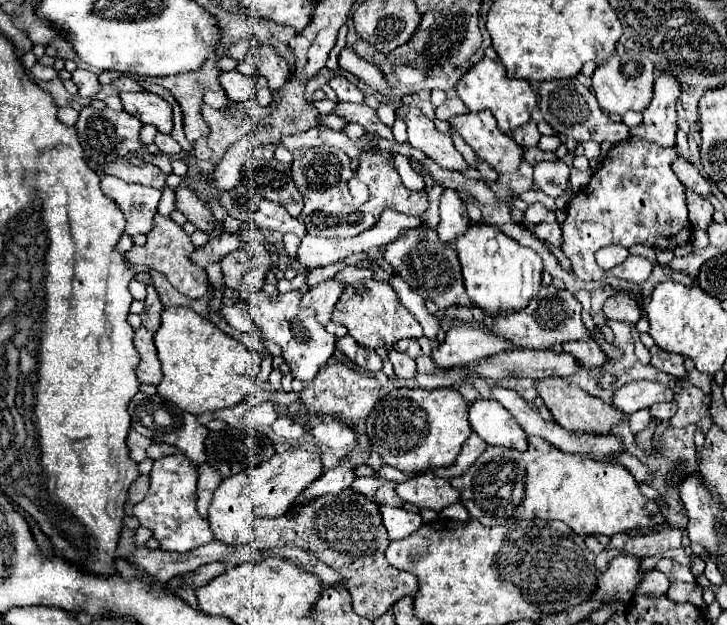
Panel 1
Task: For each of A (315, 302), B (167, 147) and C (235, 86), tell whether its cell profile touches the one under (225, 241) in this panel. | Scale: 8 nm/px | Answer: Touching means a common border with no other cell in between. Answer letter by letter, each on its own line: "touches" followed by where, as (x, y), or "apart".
A: apart
B: apart
C: apart

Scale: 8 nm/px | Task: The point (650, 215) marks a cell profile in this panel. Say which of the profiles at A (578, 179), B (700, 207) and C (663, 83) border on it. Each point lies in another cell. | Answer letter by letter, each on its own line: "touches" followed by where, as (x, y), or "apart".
A: touches (587, 183)
B: touches (687, 209)
C: touches (652, 141)

